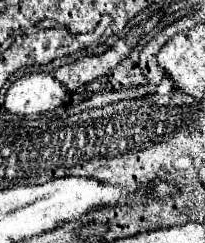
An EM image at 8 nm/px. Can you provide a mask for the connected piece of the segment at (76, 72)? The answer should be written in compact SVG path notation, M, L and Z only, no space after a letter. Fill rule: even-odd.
M118 39L116 45L104 55L82 57L72 65L60 67L58 71L54 71L54 79L58 79L58 83L62 83L68 93L72 93L82 85L108 75L122 59L126 59L128 53L130 53L130 45L126 43L126 39Z

